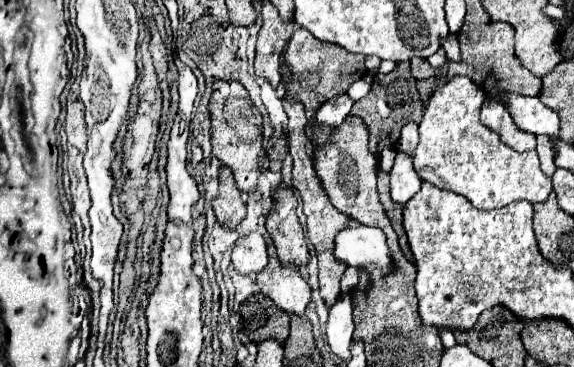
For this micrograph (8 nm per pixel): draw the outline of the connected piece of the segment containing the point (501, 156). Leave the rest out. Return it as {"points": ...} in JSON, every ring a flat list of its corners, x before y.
{"points":[[454,78,438,86,420,122,420,142,414,152,414,168,424,182,462,194,478,210,492,210,516,200,546,202,552,192,550,178,540,170,536,152,516,152,500,142,494,130,480,124,480,106,486,94,470,78]]}

